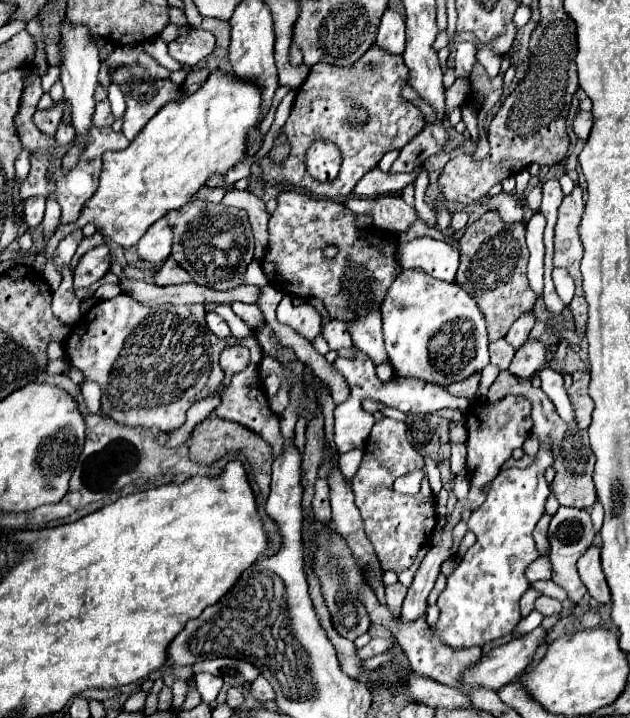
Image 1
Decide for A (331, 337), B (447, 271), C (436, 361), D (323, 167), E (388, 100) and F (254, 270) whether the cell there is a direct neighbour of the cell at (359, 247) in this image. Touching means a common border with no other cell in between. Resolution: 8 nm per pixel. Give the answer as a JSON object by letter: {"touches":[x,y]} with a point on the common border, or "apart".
{"A":{"touches":[340,320]},"B":{"touches":[396,255]},"C":{"touches":[386,291]},"D":"apart","E":{"touches":[328,198]},"F":{"touches":[264,273]}}

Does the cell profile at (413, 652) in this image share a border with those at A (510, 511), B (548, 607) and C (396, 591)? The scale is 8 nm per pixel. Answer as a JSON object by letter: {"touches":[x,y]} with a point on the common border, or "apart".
{"A":{"touches":[451,645]},"B":"apart","C":{"touches":[391,610]}}

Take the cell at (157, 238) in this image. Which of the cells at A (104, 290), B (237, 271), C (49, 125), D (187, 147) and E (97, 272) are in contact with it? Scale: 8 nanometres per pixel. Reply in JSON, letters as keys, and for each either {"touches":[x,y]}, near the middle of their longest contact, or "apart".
{"A":"apart","B":{"touches":[172,233]},"C":"apart","D":{"touches":[147,229]},"E":"apart"}

